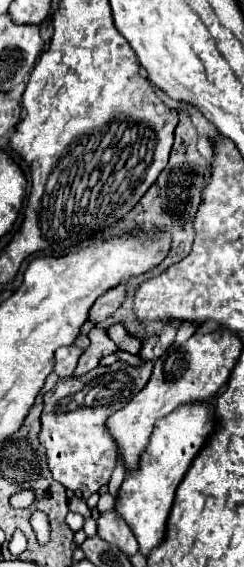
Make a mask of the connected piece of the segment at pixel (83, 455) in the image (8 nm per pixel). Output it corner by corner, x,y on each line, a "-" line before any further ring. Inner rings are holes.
114,362
110,366
96,366
80,378
62,378
44,394
38,436
40,444
46,448
46,462
56,482
64,484
68,490
80,490
84,500
110,482
116,466
116,446
108,436
104,422
146,386
150,374
152,362
144,362
136,368
124,362

